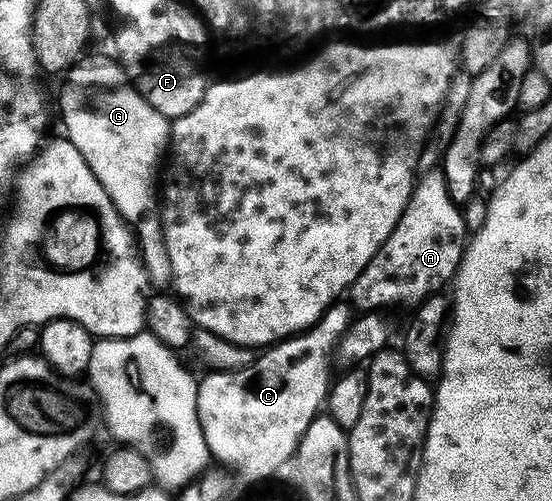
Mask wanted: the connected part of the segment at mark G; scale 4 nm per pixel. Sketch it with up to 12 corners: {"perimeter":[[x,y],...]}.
{"perimeter":[[116,61],[78,64],[64,133],[170,285],[159,170],[171,122]]}

